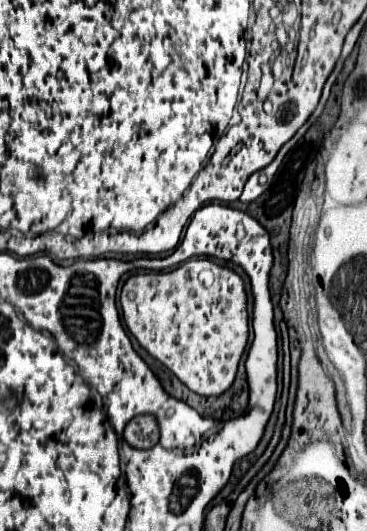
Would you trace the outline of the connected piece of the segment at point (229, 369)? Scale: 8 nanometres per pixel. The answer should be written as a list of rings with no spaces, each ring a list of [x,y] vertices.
[[[192,258],[172,272],[134,274],[122,288],[120,304],[124,322],[140,346],[168,366],[192,392],[200,396],[220,396],[232,386],[248,342],[246,292],[236,272],[208,258]]]

